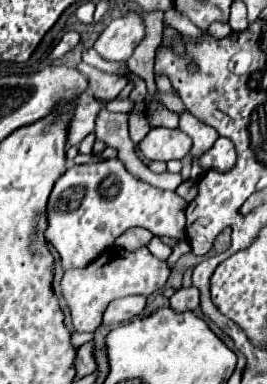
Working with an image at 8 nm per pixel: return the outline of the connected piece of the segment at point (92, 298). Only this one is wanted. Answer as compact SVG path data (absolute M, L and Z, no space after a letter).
M141 247L137 251L125 251L125 249L105 249L93 263L89 263L85 269L71 269L61 279L61 291L67 301L69 313L71 313L71 325L77 333L91 333L101 325L103 311L113 299L127 297L127 295L151 295L159 291L169 277L169 267L165 261L159 261L147 247Z

